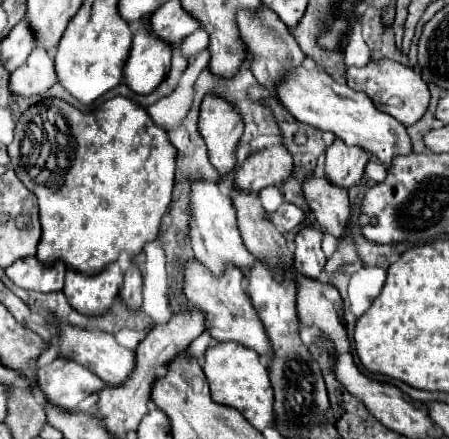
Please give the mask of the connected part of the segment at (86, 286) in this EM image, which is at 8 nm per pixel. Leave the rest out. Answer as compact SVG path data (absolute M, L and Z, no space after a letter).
M111 263L95 277L67 271L63 293L69 297L69 305L73 305L79 313L85 313L87 317L101 317L117 301L121 281L123 273L117 263Z

